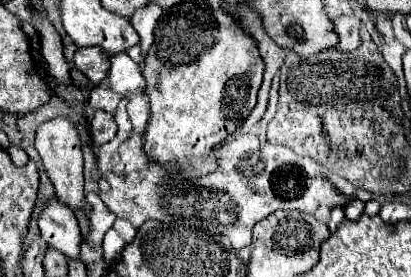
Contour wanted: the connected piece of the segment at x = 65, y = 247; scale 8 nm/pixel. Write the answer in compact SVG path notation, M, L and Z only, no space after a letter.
M55 197L47 201L37 217L41 237L63 255L79 259L79 245L83 241L79 223L69 207L63 207Z

